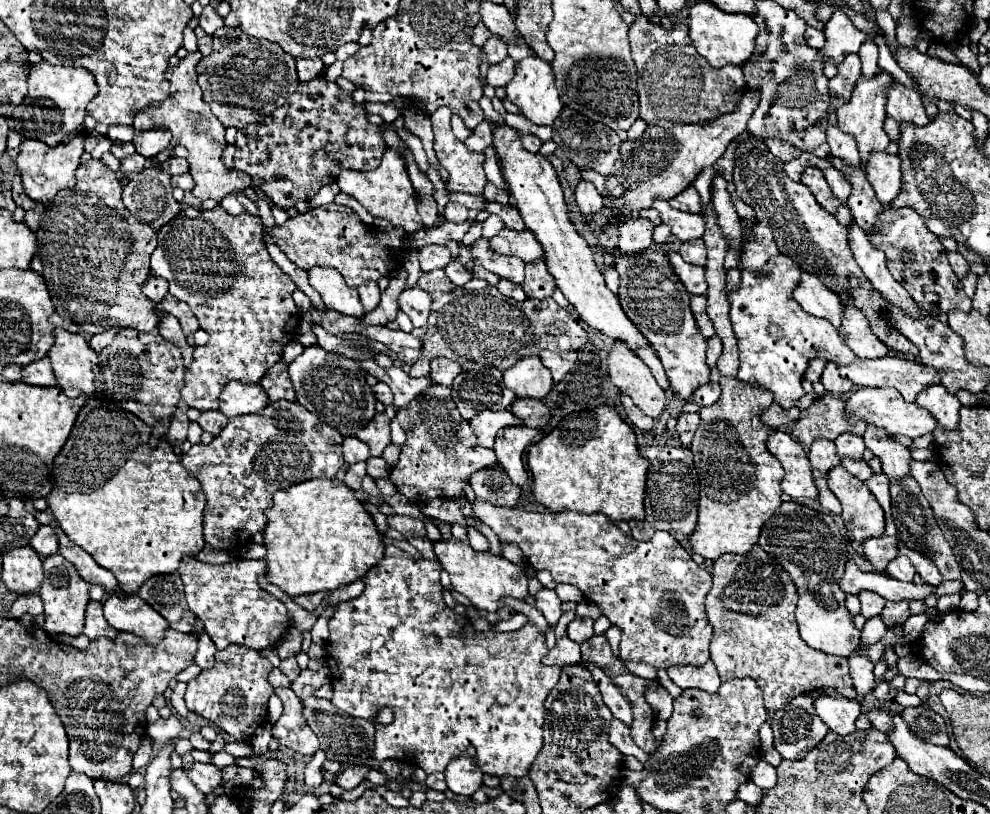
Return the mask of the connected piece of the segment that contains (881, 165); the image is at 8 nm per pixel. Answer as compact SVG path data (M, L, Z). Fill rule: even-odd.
M884 151L872 153L868 163L864 165L864 173L870 185L874 187L878 201L882 205L890 205L892 199L898 195L902 183L898 155L890 155Z

